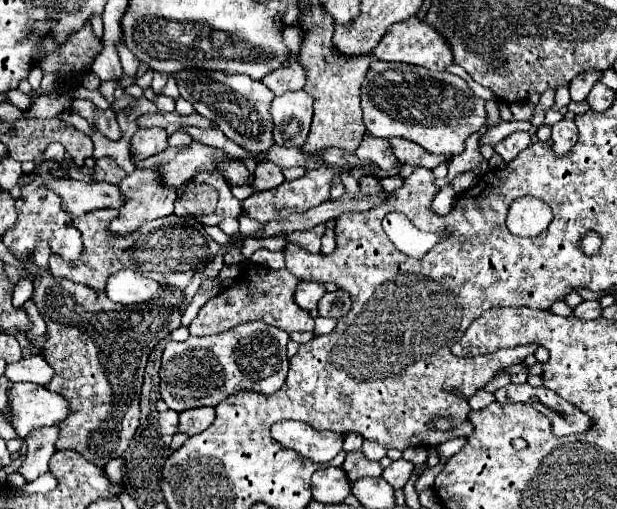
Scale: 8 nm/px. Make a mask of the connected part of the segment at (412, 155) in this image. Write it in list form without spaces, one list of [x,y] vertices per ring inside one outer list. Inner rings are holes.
[[[389,138],[389,144],[397,160],[403,164],[413,164],[413,166],[423,166],[423,168],[433,170],[435,166],[451,160],[451,156],[429,154],[425,148],[419,148],[417,144],[411,144],[409,140],[403,140],[403,138]]]

